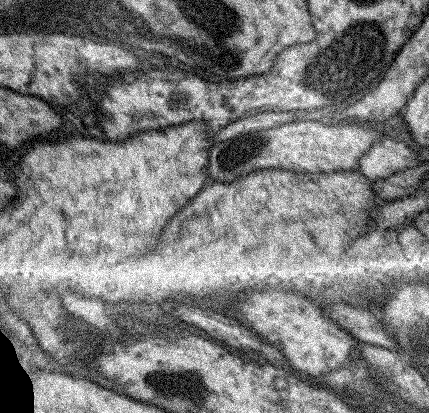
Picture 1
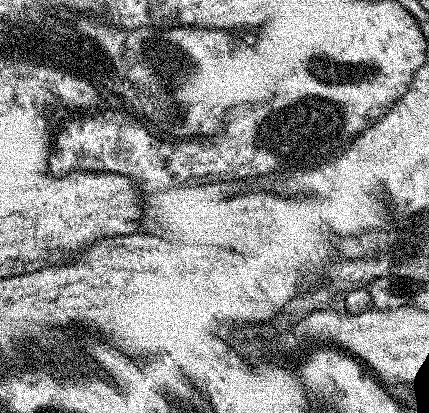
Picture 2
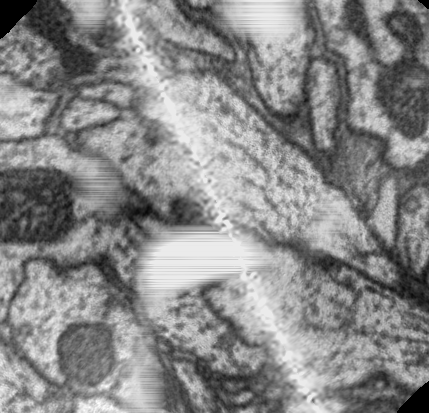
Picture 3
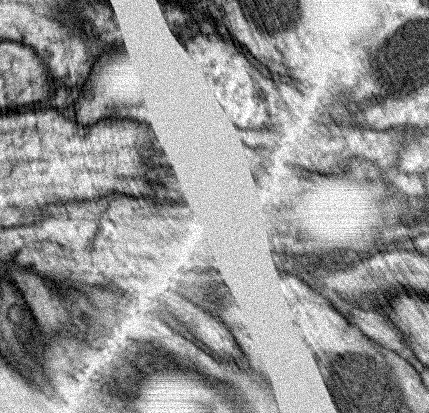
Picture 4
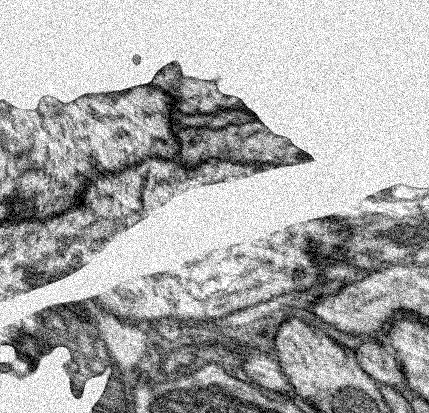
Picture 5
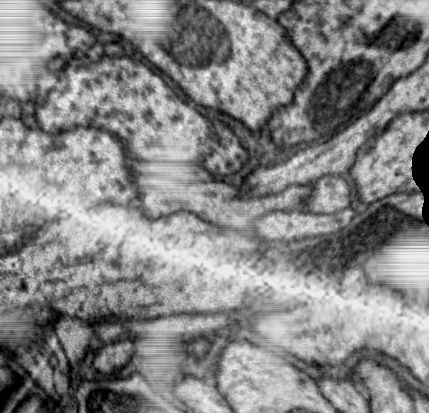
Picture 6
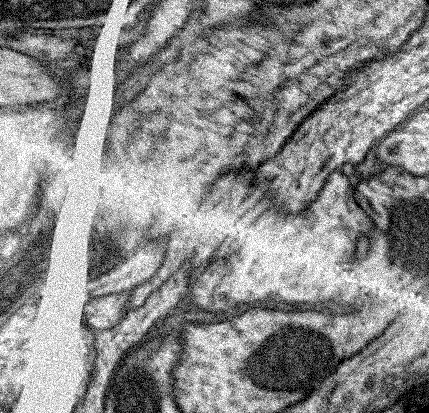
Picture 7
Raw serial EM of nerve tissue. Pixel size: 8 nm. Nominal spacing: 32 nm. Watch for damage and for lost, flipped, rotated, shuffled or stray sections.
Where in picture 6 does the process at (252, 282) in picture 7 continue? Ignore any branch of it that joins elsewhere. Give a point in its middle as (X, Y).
(129, 100)

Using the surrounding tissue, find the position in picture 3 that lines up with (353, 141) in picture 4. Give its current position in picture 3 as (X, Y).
(135, 161)

